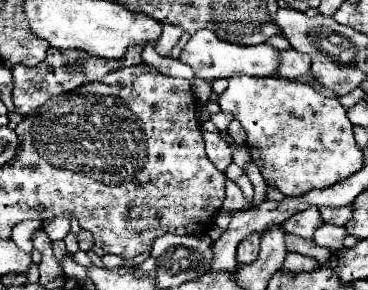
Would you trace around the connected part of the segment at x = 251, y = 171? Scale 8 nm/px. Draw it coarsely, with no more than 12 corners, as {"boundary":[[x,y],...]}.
{"boundary":[[252,161],[246,175],[254,185],[254,205],[266,199],[266,181]]}

